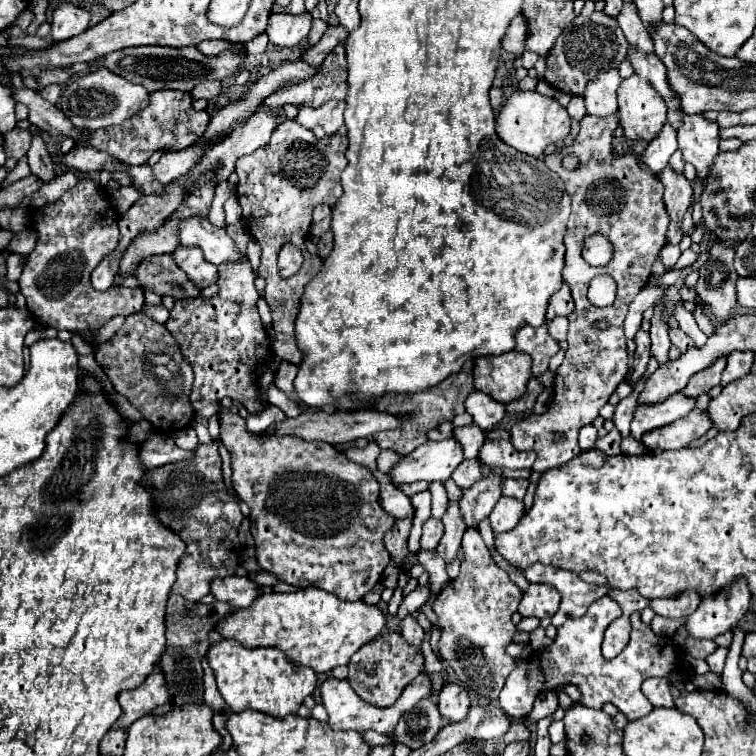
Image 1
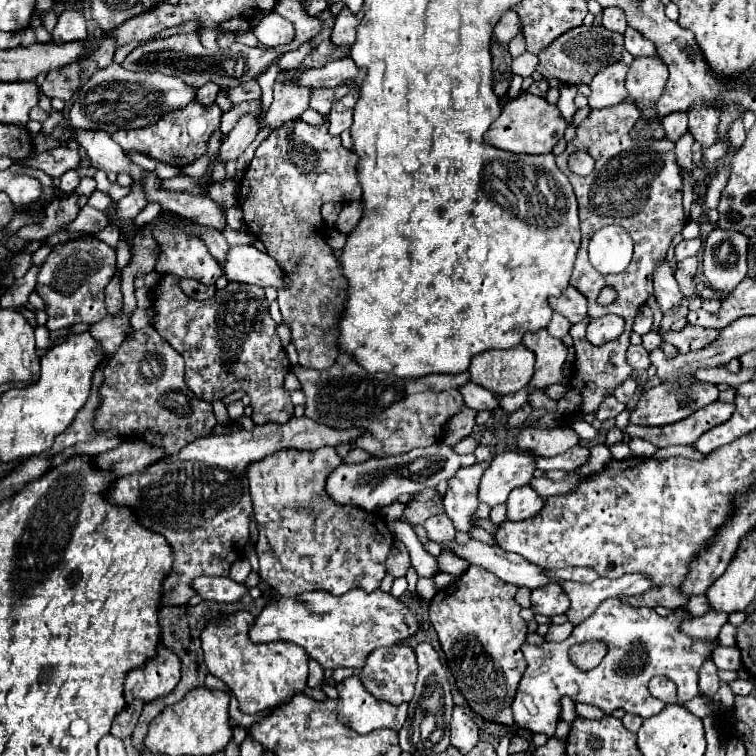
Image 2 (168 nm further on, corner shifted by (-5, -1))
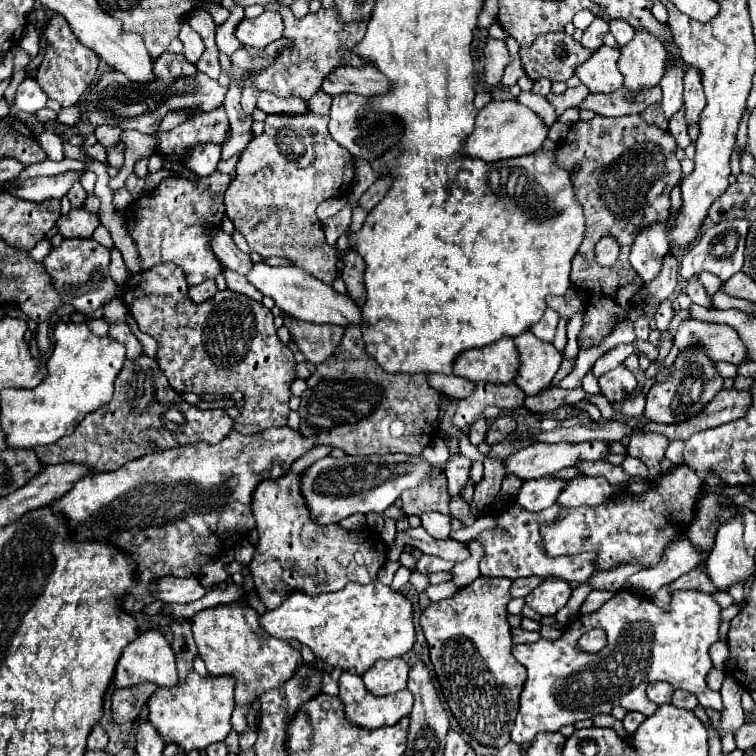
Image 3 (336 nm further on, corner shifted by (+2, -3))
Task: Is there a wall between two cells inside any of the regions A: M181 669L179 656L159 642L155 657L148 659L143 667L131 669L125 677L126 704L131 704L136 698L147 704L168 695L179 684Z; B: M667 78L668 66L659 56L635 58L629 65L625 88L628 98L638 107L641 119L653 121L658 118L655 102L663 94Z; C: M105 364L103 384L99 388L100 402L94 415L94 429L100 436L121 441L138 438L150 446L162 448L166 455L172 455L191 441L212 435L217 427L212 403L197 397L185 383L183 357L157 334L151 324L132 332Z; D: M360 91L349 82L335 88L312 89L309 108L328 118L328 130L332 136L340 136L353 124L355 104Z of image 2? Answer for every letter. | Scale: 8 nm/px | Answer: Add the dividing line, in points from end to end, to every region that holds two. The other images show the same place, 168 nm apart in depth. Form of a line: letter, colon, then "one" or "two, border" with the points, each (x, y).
A: one
B: one
C: one
D: two, border (356, 89), (339, 98), (330, 107), (328, 117)

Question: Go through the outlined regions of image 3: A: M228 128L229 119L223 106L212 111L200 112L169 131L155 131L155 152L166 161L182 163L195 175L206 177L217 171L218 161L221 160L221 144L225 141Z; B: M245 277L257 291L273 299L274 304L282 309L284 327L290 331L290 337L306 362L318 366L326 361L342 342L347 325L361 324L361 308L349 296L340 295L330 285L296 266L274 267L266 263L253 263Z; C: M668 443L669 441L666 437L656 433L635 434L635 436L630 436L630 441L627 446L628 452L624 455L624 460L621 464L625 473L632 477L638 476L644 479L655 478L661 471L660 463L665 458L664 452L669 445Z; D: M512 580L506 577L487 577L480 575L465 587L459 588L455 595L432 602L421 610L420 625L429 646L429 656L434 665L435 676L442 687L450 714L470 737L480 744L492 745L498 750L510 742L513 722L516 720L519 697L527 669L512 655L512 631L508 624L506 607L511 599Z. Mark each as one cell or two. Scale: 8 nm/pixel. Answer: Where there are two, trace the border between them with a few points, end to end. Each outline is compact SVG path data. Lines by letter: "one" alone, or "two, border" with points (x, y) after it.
A: two, border (220, 145), (212, 142), (198, 144), (182, 159), (182, 162)
B: two, border (284, 312), (288, 312), (292, 316), (305, 321), (336, 323), (345, 327)
C: two, border (626, 454), (635, 456), (647, 468), (649, 471), (648, 477)
D: one

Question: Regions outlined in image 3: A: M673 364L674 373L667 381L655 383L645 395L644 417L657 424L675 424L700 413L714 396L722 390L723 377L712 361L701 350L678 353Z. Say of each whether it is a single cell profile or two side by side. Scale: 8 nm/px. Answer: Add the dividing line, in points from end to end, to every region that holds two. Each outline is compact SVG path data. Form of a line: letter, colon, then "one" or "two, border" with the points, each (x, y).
A: one

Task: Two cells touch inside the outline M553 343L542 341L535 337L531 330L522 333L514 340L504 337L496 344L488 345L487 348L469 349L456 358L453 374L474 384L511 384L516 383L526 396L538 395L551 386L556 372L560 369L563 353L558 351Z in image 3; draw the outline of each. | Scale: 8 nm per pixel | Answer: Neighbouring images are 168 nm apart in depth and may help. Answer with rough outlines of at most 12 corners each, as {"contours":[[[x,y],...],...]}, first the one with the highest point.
{"contours":[[[531,330],[514,340],[513,383],[526,396],[551,386],[563,353]],[[513,339],[469,349],[453,374],[474,384],[511,384],[520,367]]]}

